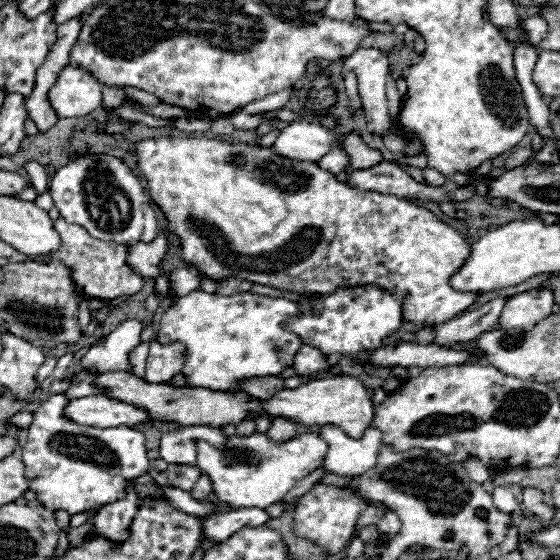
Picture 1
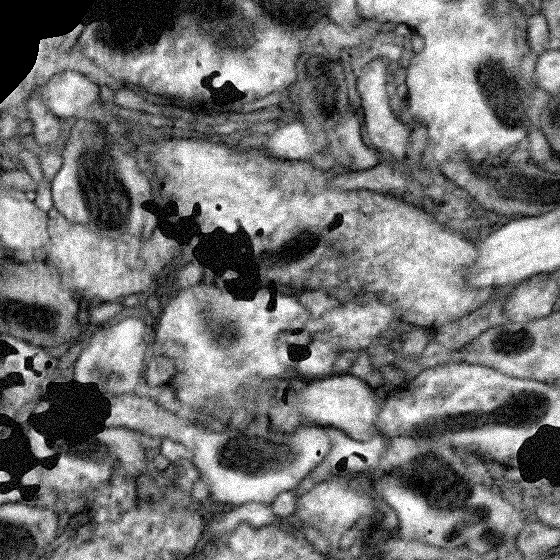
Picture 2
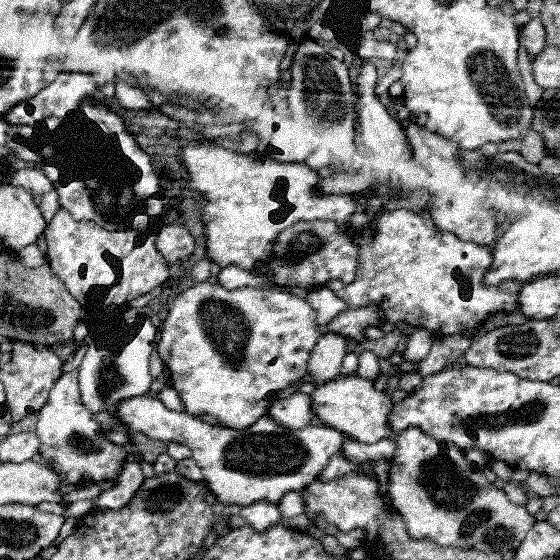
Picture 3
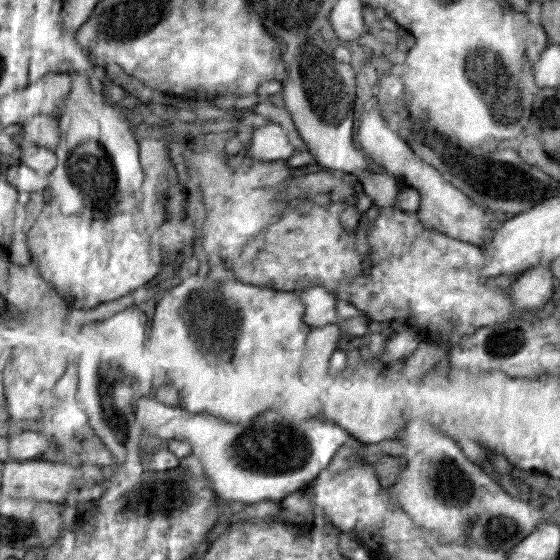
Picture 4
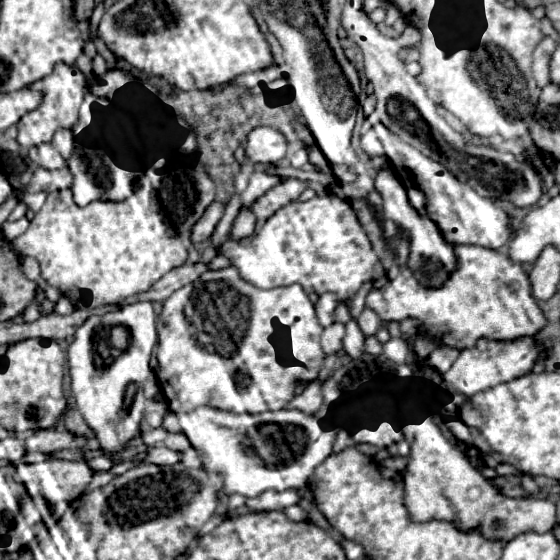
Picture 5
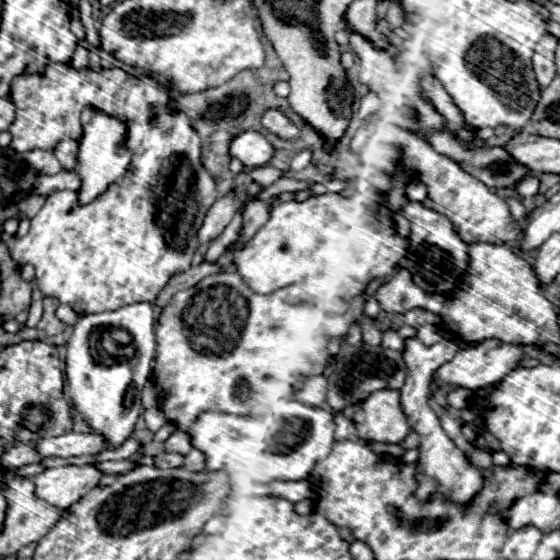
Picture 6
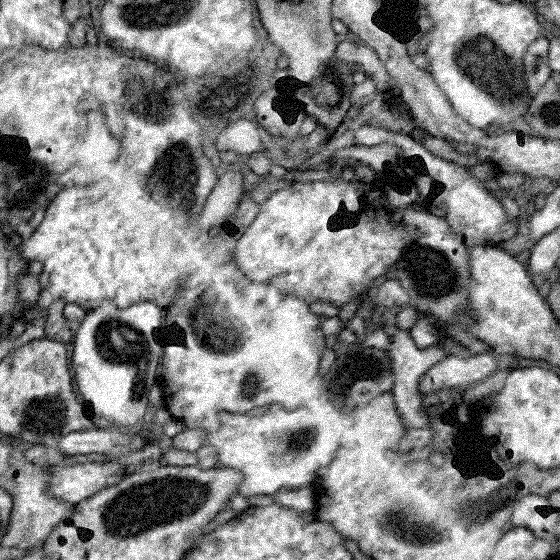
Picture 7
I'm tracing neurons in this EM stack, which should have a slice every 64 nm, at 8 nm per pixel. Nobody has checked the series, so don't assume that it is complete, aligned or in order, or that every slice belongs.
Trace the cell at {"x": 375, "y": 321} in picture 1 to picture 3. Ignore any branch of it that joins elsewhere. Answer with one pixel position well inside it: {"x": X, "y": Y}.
{"x": 352, "y": 324}

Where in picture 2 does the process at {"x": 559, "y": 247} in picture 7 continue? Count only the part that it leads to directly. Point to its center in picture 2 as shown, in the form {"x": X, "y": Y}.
{"x": 535, "y": 300}

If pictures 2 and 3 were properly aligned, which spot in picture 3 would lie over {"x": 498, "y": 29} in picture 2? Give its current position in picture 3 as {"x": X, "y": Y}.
{"x": 492, "y": 27}

